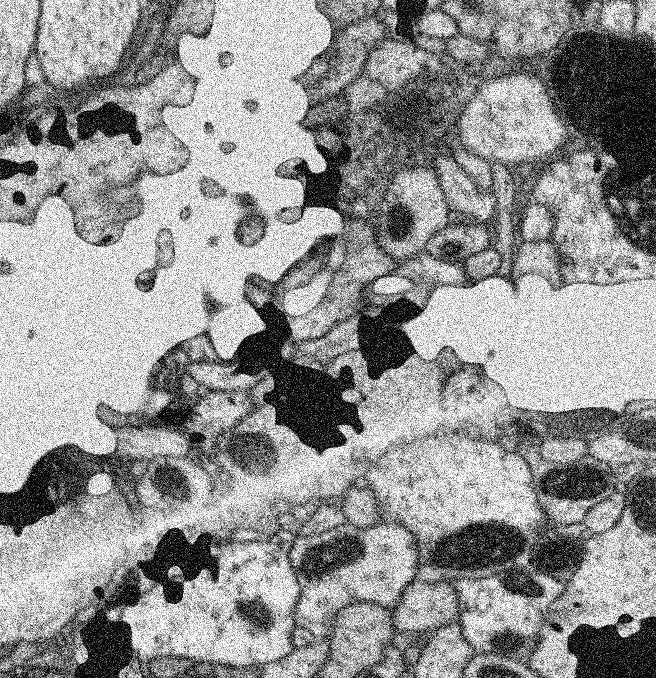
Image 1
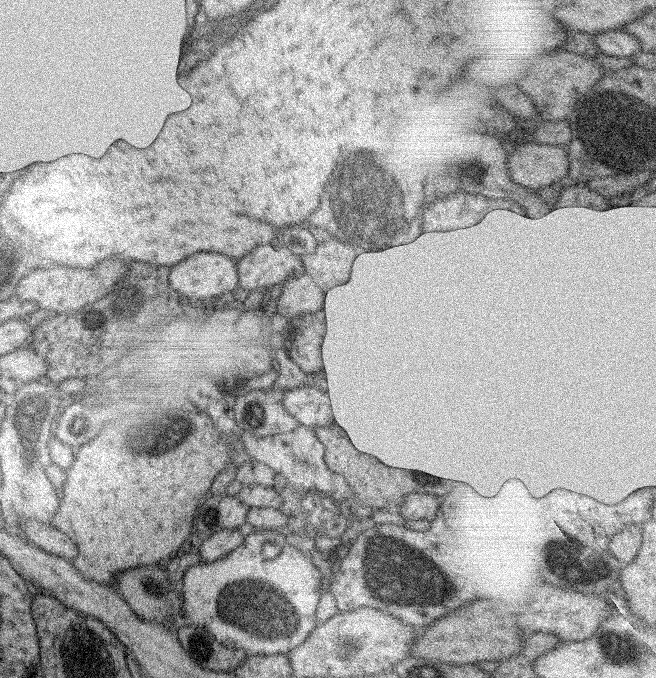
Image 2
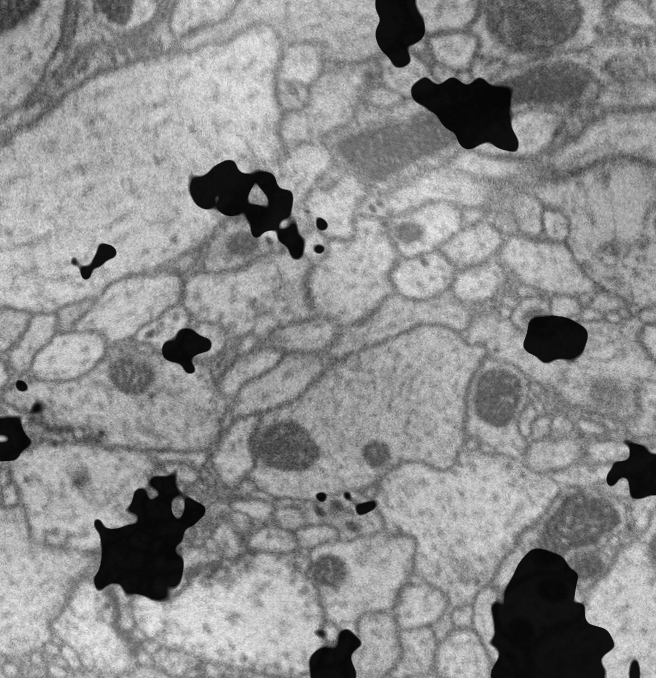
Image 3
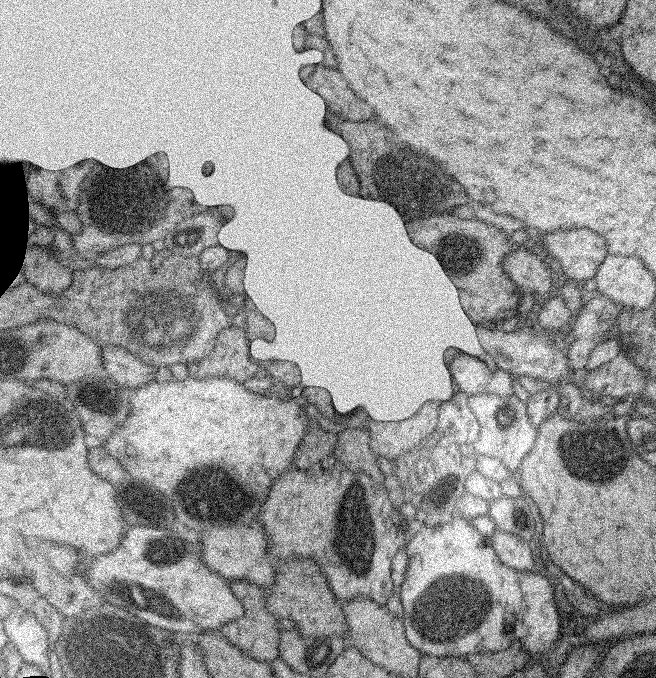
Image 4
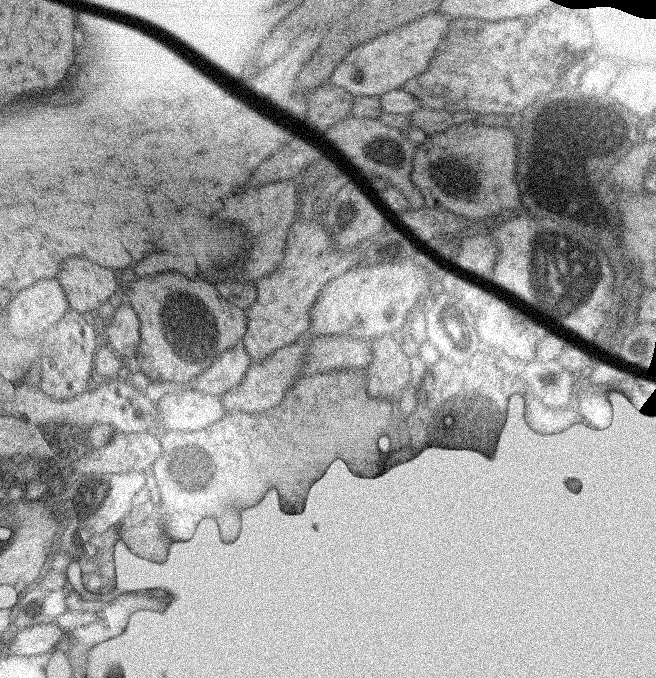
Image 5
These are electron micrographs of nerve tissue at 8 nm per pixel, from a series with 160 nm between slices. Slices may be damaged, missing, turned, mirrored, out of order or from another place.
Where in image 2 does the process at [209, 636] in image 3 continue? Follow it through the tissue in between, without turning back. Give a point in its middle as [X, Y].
[268, 606]

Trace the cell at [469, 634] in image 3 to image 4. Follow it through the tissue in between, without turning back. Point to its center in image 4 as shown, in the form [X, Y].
[257, 636]

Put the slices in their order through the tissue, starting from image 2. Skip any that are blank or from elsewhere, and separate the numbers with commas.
2, 4, 5, 1, 3

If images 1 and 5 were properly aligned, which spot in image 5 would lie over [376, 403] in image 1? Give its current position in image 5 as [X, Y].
[298, 452]

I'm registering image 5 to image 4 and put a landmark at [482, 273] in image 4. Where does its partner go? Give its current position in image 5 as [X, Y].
[178, 343]

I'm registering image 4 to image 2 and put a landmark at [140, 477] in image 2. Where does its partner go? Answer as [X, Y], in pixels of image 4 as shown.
[581, 490]

